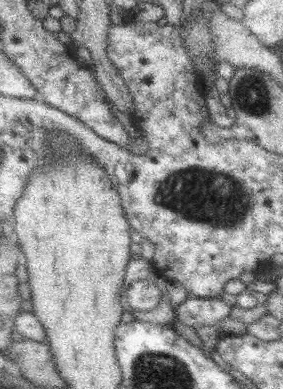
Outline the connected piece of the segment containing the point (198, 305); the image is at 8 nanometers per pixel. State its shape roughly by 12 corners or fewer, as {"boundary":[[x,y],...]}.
{"boundary":[[192,295],[176,307],[178,326],[215,326],[232,306]]}

